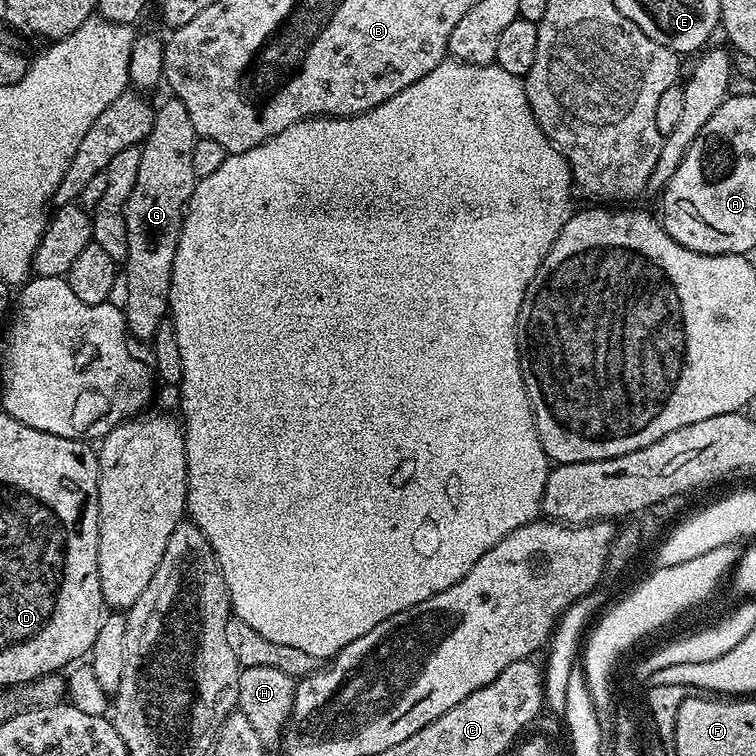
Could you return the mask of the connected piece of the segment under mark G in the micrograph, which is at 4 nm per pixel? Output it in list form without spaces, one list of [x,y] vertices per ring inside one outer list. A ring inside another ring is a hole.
[[[168,98],[164,105],[155,109],[156,117],[150,126],[150,134],[139,145],[142,162],[138,165],[138,178],[134,181],[134,190],[126,202],[126,258],[122,265],[122,278],[126,282],[124,295],[124,326],[133,341],[150,342],[156,336],[158,326],[166,323],[169,315],[170,278],[174,270],[174,254],[178,250],[178,238],[184,221],[184,210],[196,185],[198,177],[194,174],[192,159],[194,146],[198,139],[194,122],[190,122],[190,113],[182,102]]]

